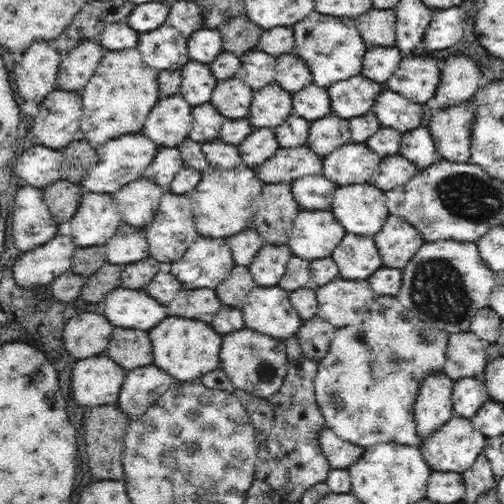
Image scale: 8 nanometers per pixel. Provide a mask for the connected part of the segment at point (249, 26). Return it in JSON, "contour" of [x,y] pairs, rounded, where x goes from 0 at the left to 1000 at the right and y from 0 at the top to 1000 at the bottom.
{"contour":[[[486,26],[433,54],[442,99],[478,113],[508,95],[522,56],[496,42]]]}

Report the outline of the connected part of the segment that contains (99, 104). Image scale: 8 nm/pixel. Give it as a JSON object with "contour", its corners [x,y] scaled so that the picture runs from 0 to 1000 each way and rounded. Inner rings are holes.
{"contour":[[[272,91],[236,101],[208,99],[192,143],[159,185],[165,196],[159,270],[190,296],[216,278],[280,262],[298,218],[317,198],[315,143],[282,121]]]}

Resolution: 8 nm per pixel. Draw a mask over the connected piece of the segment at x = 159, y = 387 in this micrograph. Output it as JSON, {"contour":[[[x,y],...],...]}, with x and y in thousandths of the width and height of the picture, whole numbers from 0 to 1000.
{"contour":[[[310,726],[258,734],[236,778],[234,806],[260,833],[286,821],[341,762],[341,748]]]}

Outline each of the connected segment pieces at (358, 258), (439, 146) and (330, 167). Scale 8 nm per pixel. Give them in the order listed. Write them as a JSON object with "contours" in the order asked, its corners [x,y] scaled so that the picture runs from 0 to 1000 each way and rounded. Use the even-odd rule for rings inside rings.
{"contours":[[[[687,462],[657,510],[673,532],[673,552],[690,558],[726,556],[760,528],[738,466]]],[[[929,200],[877,214],[855,230],[847,254],[873,313],[909,323],[931,319],[940,216]]],[[[687,284],[641,313],[641,347],[671,371],[726,363],[754,313],[726,284]]]]}

